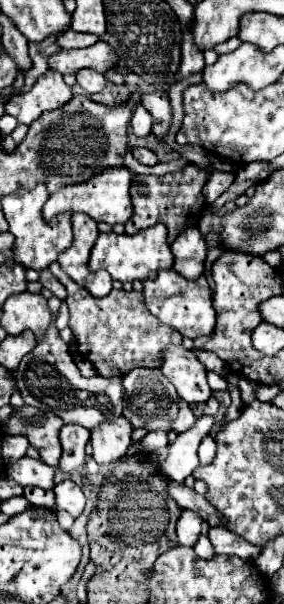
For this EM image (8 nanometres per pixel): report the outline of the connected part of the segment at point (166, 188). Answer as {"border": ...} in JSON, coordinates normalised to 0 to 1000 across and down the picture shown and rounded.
{"border":[[[651,273],[644,280],[616,286],[588,286],[574,293],[546,290],[475,290],[461,306],[461,329],[475,343],[475,356],[440,369],[440,386],[475,389],[496,379],[518,379],[546,369],[581,369],[595,382],[595,402],[644,386],[658,376],[694,376],[701,359],[715,353],[715,306],[736,296],[736,283],[694,276],[694,273]]]}

